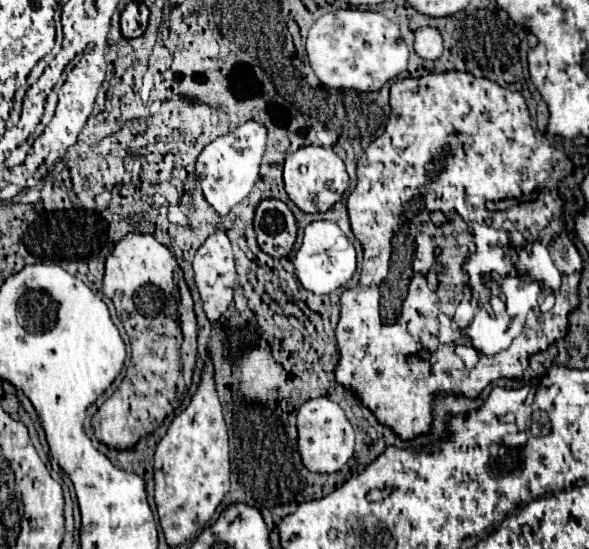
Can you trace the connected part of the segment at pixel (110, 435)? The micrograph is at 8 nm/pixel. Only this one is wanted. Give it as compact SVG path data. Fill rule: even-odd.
M126 234L114 250L106 258L106 274L104 274L104 286L102 292L112 298L118 316L126 328L126 334L130 338L130 364L128 372L122 380L122 384L114 390L114 394L98 408L98 412L92 416L92 428L94 436L116 450L128 450L136 446L136 442L148 434L152 434L168 414L172 414L176 408L180 408L184 394L186 394L186 382L184 374L194 372L196 364L196 314L192 310L192 296L184 282L184 274L176 262L176 258L170 254L170 250L160 244L152 234Z

